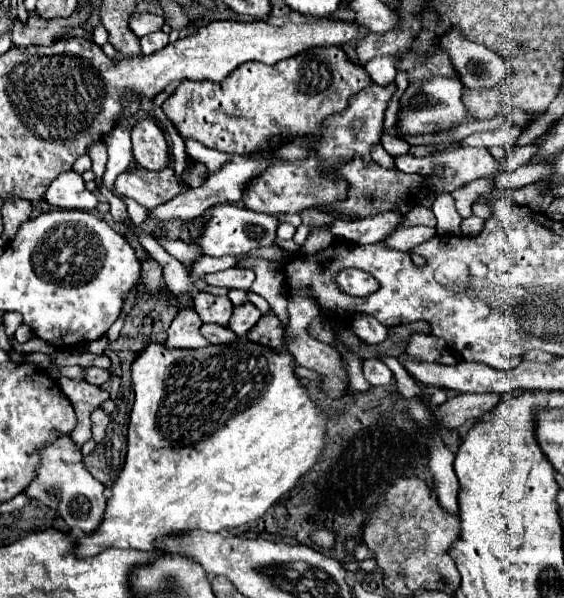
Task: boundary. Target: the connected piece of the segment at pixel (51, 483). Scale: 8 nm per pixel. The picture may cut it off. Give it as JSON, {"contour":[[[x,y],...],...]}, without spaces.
{"contour":[[[69,436],[59,438],[55,444],[47,446],[43,452],[43,462],[37,470],[37,478],[25,488],[25,494],[31,500],[43,502],[45,506],[57,510],[61,518],[71,526],[85,534],[91,534],[91,530],[99,528],[103,522],[103,514],[107,508],[107,496],[103,494],[105,486],[97,482],[83,466],[83,456],[79,448],[71,442]]]}

